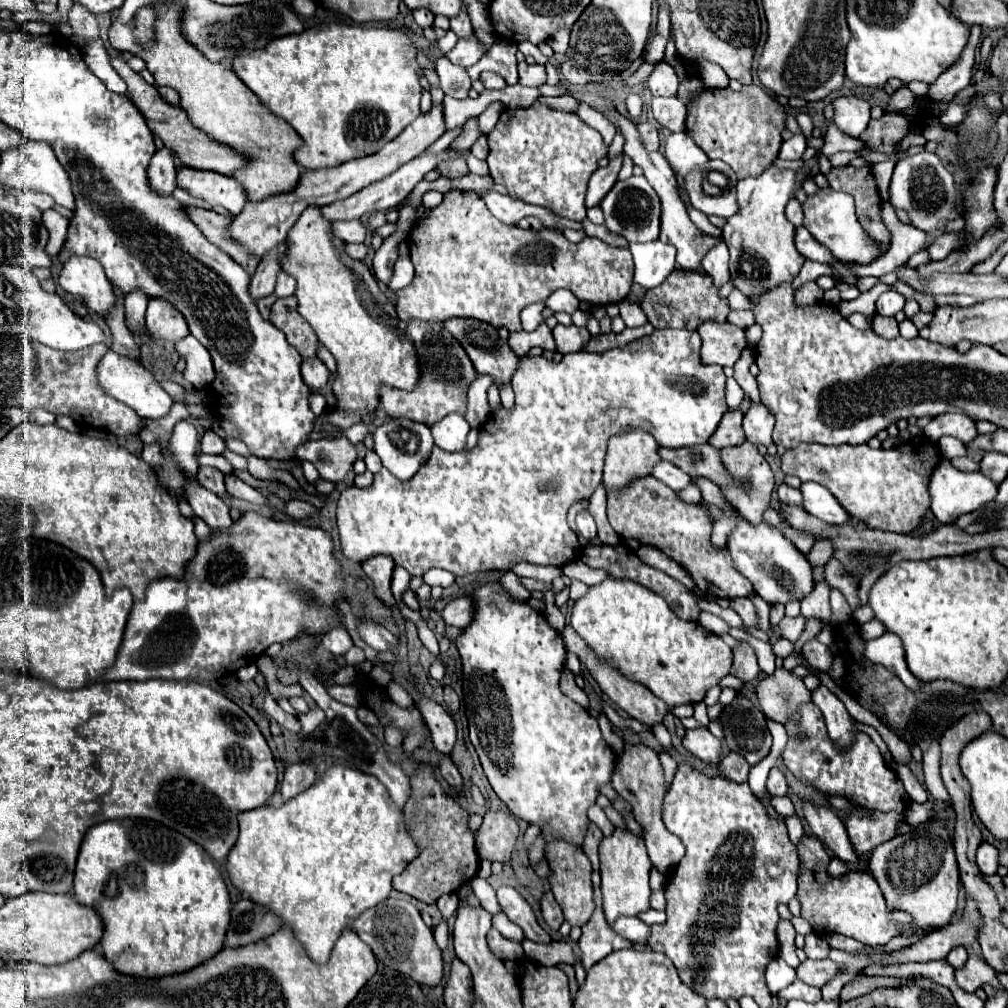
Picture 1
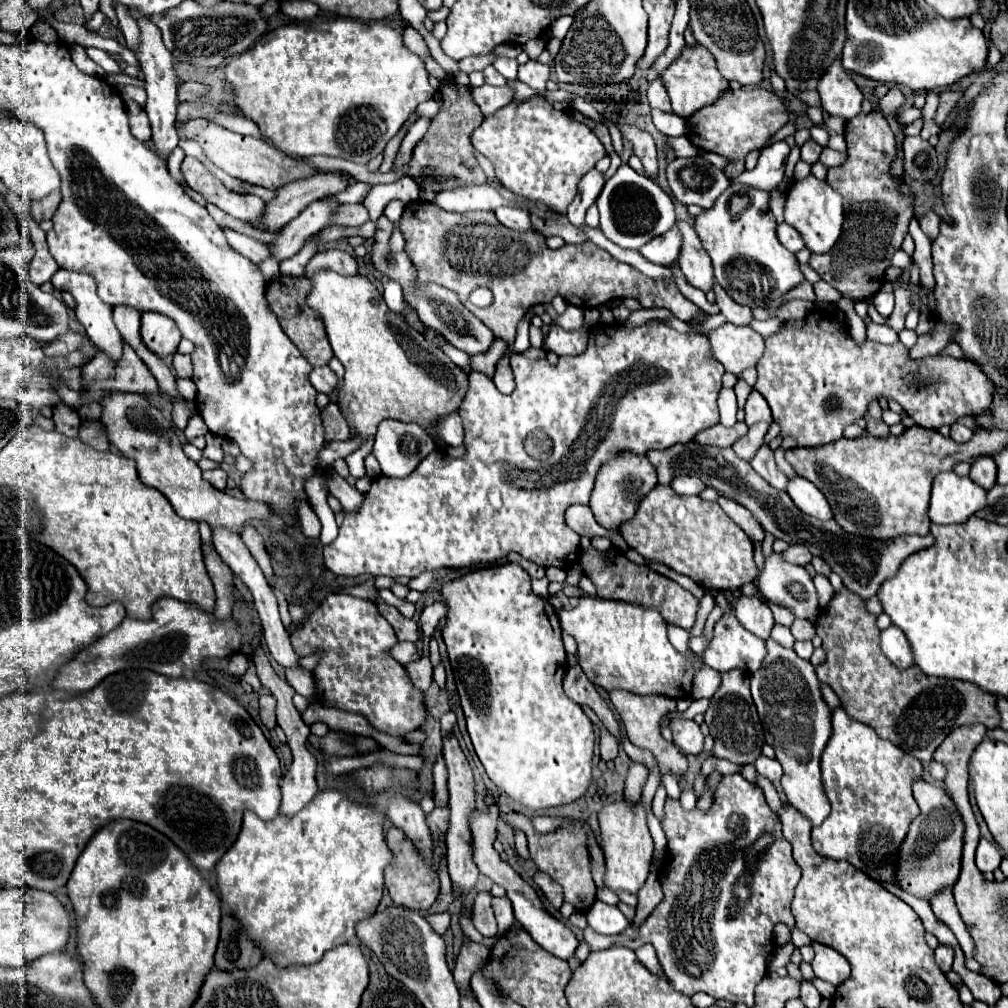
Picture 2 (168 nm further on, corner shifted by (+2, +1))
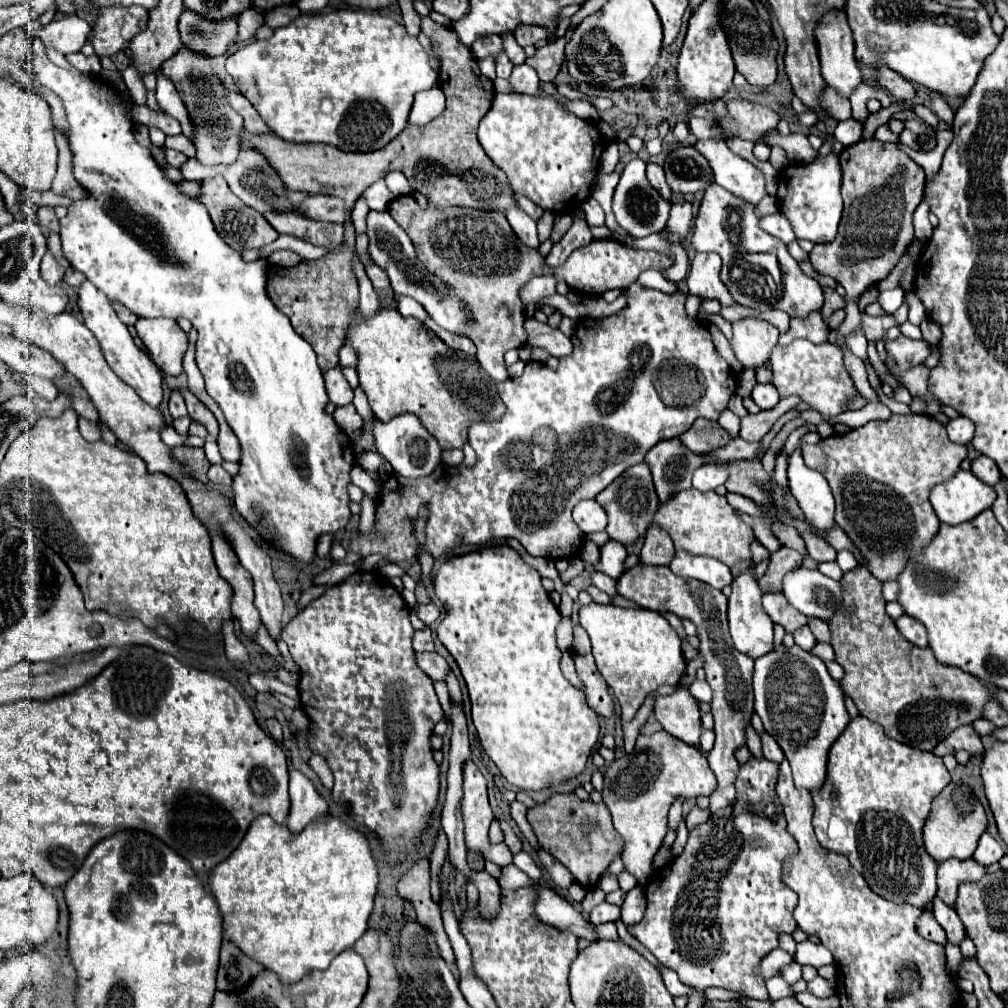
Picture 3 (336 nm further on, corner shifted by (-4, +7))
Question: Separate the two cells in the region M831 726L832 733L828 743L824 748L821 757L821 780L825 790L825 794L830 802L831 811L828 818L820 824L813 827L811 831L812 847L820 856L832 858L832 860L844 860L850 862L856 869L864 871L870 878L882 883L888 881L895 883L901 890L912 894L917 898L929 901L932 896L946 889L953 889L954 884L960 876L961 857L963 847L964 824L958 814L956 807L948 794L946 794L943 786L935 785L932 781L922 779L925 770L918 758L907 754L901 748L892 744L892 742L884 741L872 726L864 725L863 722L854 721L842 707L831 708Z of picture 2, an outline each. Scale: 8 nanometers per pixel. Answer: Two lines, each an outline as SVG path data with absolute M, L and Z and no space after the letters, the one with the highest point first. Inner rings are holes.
M842 707L831 708L831 726L832 733L821 757L821 780L831 811L820 826L813 827L812 847L820 856L850 862L879 883L895 883L900 843L908 833L911 822L920 814L912 784L915 779L922 778L925 770L918 758L907 754L892 742L884 741L872 726L854 721Z
M918 778L912 787L920 814L911 822L900 843L895 884L908 894L929 901L939 892L953 889L960 876L964 824L943 786Z

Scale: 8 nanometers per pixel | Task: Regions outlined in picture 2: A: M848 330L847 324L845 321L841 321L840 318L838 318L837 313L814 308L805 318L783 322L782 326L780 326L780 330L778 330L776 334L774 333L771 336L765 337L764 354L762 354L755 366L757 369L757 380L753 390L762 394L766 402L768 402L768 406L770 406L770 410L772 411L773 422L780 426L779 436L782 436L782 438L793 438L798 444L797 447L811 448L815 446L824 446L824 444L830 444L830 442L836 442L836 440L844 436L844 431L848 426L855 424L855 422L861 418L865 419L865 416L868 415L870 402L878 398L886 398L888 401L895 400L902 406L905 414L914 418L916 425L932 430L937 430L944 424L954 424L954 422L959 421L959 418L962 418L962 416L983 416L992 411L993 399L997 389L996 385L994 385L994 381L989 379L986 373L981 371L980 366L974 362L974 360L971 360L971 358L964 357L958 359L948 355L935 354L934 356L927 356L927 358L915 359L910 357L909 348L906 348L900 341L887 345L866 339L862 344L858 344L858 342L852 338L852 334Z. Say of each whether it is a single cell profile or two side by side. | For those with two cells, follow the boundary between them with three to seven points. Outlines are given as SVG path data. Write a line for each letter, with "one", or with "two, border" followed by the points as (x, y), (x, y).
A: one

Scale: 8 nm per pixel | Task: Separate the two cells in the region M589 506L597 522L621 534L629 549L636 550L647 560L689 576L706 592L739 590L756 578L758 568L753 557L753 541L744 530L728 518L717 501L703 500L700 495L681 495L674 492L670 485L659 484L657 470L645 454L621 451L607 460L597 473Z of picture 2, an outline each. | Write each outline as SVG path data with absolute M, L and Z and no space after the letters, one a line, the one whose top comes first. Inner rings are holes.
M621 451L599 468L589 500L590 509L604 528L617 531L622 522L634 517L637 506L656 484L659 484L657 470L645 454Z
M656 484L639 503L634 517L622 522L617 532L624 538L629 549L636 550L647 560L666 565L680 574L689 576L696 585L703 586L706 592L739 590L745 584L753 583L758 572L753 557L753 541L750 541L740 526L728 518L717 501L703 500L700 495L678 494L670 485Z

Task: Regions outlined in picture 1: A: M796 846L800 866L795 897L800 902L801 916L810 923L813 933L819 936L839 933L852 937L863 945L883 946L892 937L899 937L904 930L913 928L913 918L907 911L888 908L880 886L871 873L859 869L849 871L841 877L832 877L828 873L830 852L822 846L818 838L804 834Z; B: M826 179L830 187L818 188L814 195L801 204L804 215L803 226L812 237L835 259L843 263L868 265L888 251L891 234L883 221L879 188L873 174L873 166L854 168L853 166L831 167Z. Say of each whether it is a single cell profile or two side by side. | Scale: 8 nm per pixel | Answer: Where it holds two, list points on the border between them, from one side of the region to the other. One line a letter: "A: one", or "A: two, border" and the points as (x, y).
A: one
B: two, border (829, 187), (849, 194), (854, 201), (855, 217), (861, 228), (882, 252)

